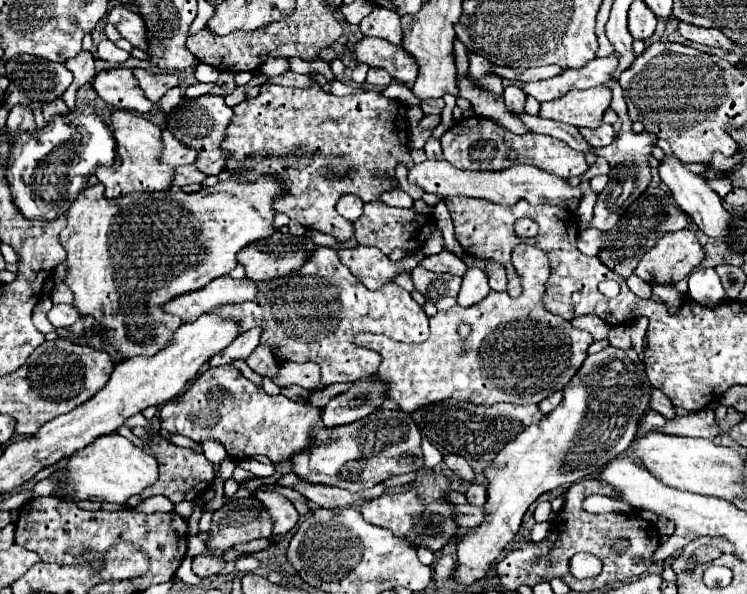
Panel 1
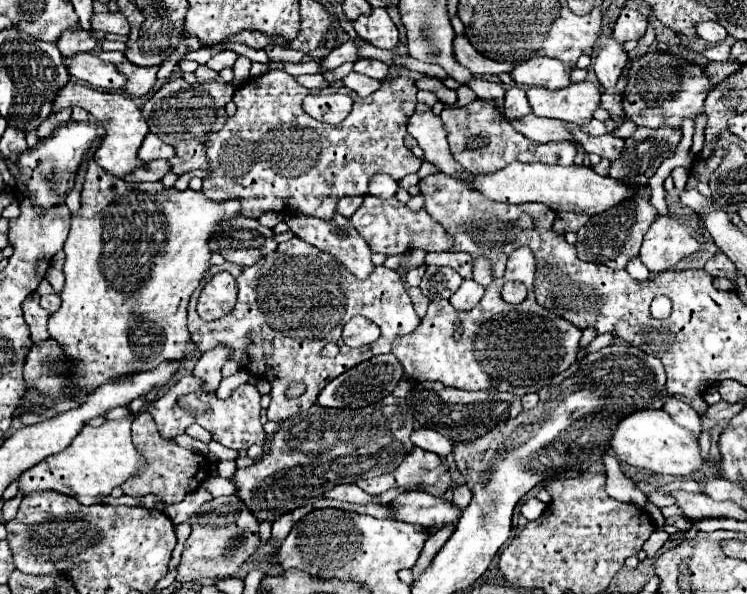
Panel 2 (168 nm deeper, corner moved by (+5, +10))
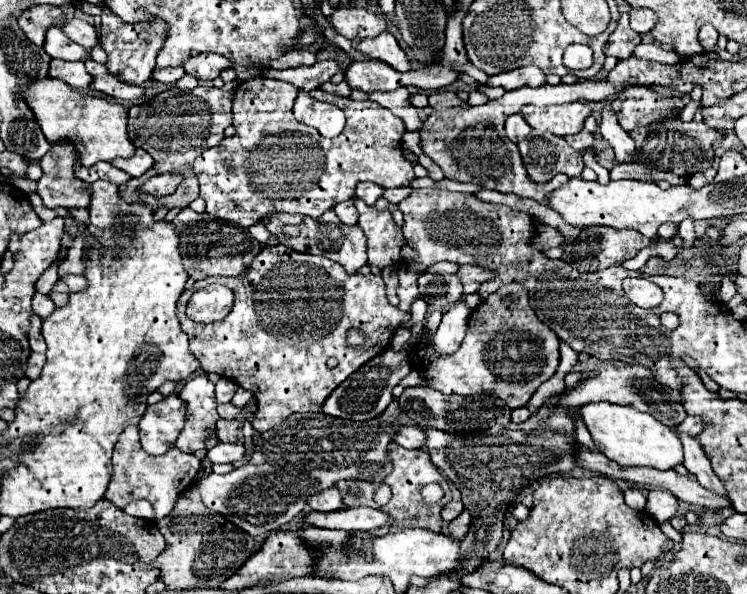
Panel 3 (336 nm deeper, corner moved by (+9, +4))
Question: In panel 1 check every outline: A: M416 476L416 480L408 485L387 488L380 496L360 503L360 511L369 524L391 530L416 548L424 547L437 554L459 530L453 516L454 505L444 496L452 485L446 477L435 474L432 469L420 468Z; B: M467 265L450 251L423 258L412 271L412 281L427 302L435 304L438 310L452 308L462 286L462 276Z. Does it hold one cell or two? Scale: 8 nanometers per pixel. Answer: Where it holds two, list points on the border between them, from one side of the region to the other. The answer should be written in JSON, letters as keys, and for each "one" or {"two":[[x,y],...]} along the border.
{"A":"one","B":{"two":[[419,265],[429,270],[448,272],[461,277]]}}

